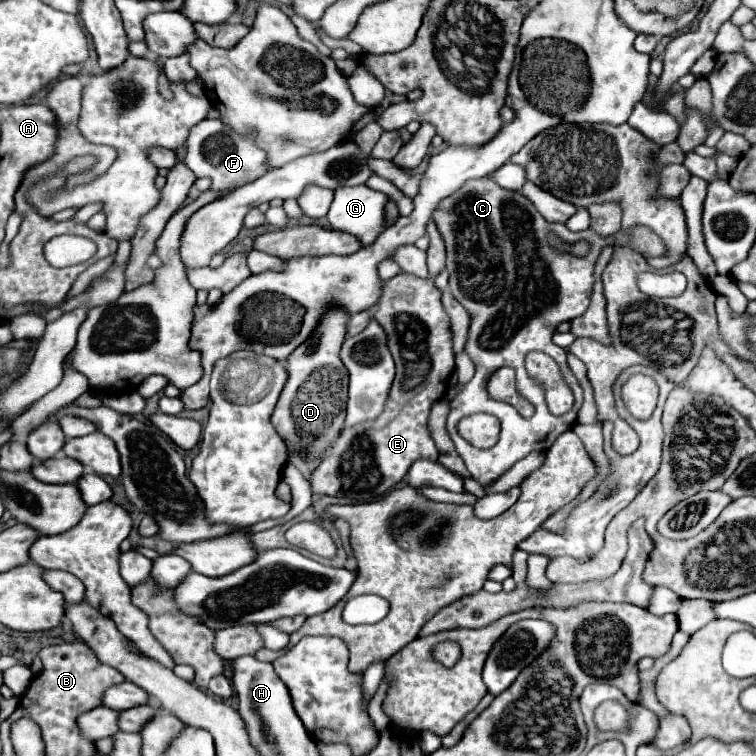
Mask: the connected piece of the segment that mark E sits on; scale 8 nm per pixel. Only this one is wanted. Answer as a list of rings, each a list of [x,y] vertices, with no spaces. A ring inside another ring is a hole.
[[[398,274],[384,284],[382,298],[374,308],[374,318],[388,336],[388,348],[396,362],[396,378],[384,412],[372,420],[344,430],[324,452],[322,462],[310,476],[312,492],[326,496],[346,496],[358,502],[376,500],[402,482],[408,466],[420,458],[436,460],[438,450],[426,422],[430,406],[442,398],[448,378],[454,372],[454,352],[450,322],[440,302],[440,290],[432,278]]]

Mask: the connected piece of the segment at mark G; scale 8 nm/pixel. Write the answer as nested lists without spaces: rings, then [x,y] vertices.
[[[344,186],[334,192],[334,202],[326,214],[336,230],[344,230],[369,246],[385,230],[384,204],[388,196],[368,186]]]

